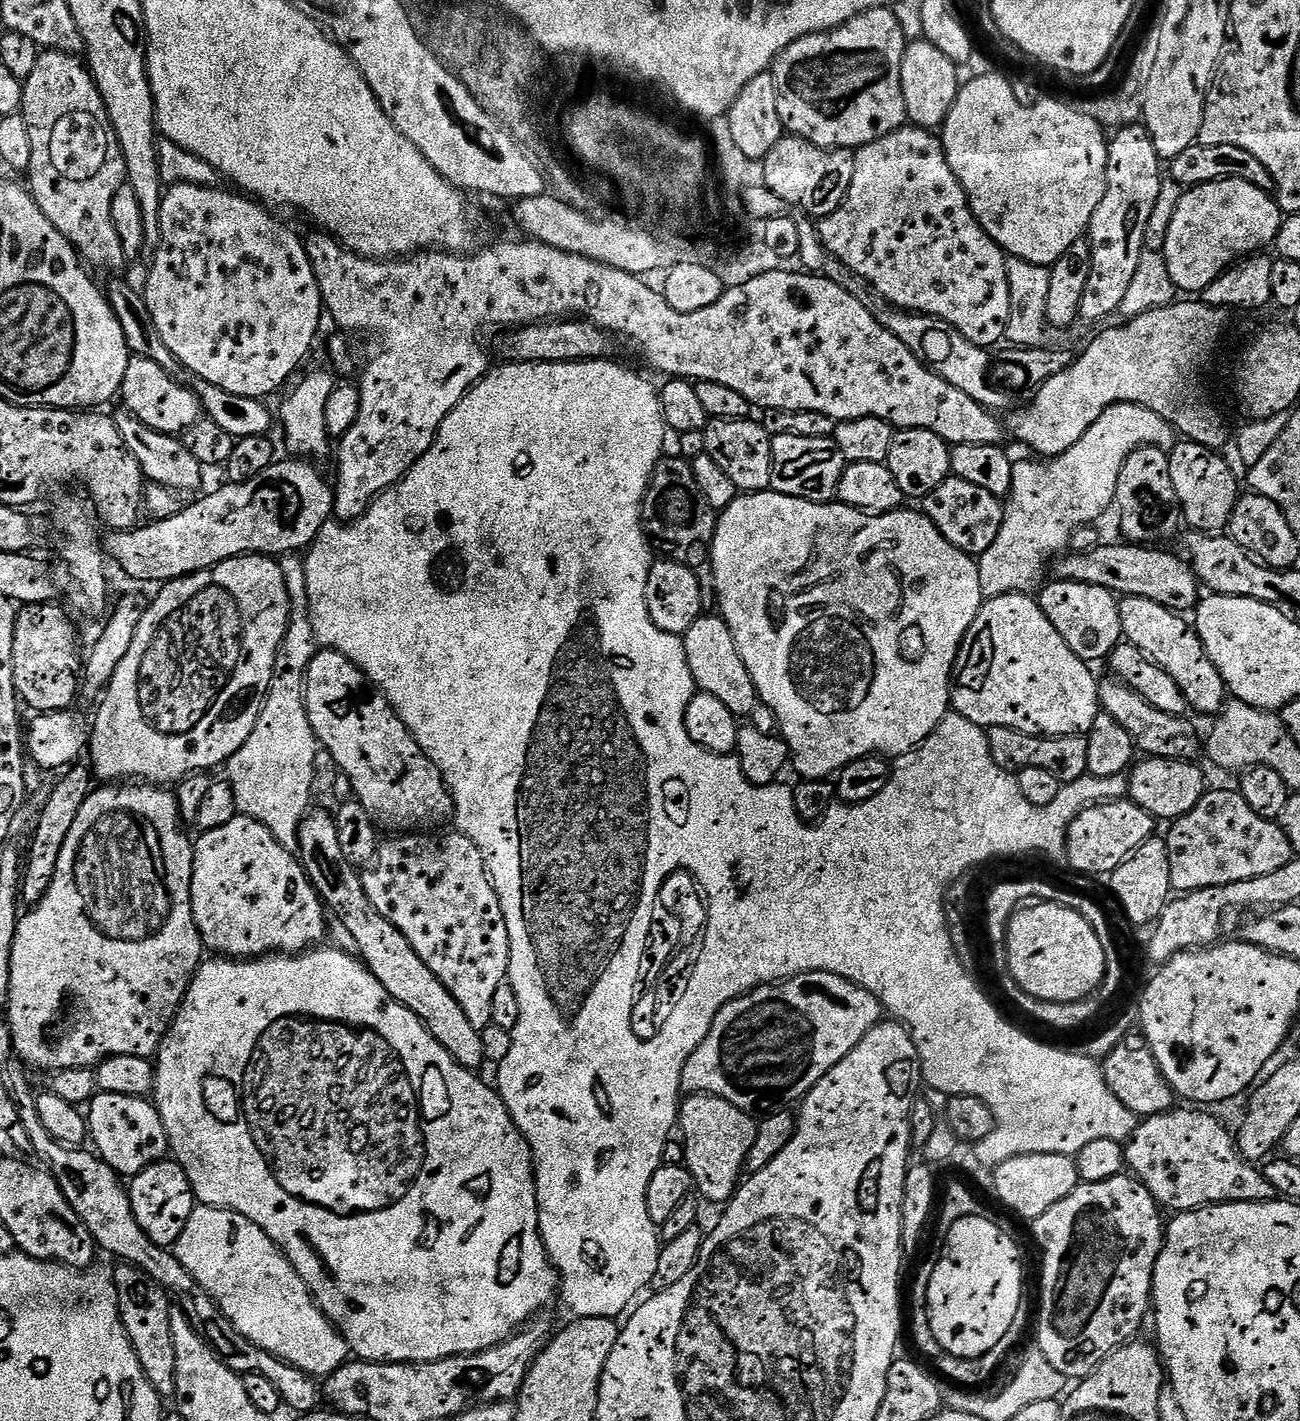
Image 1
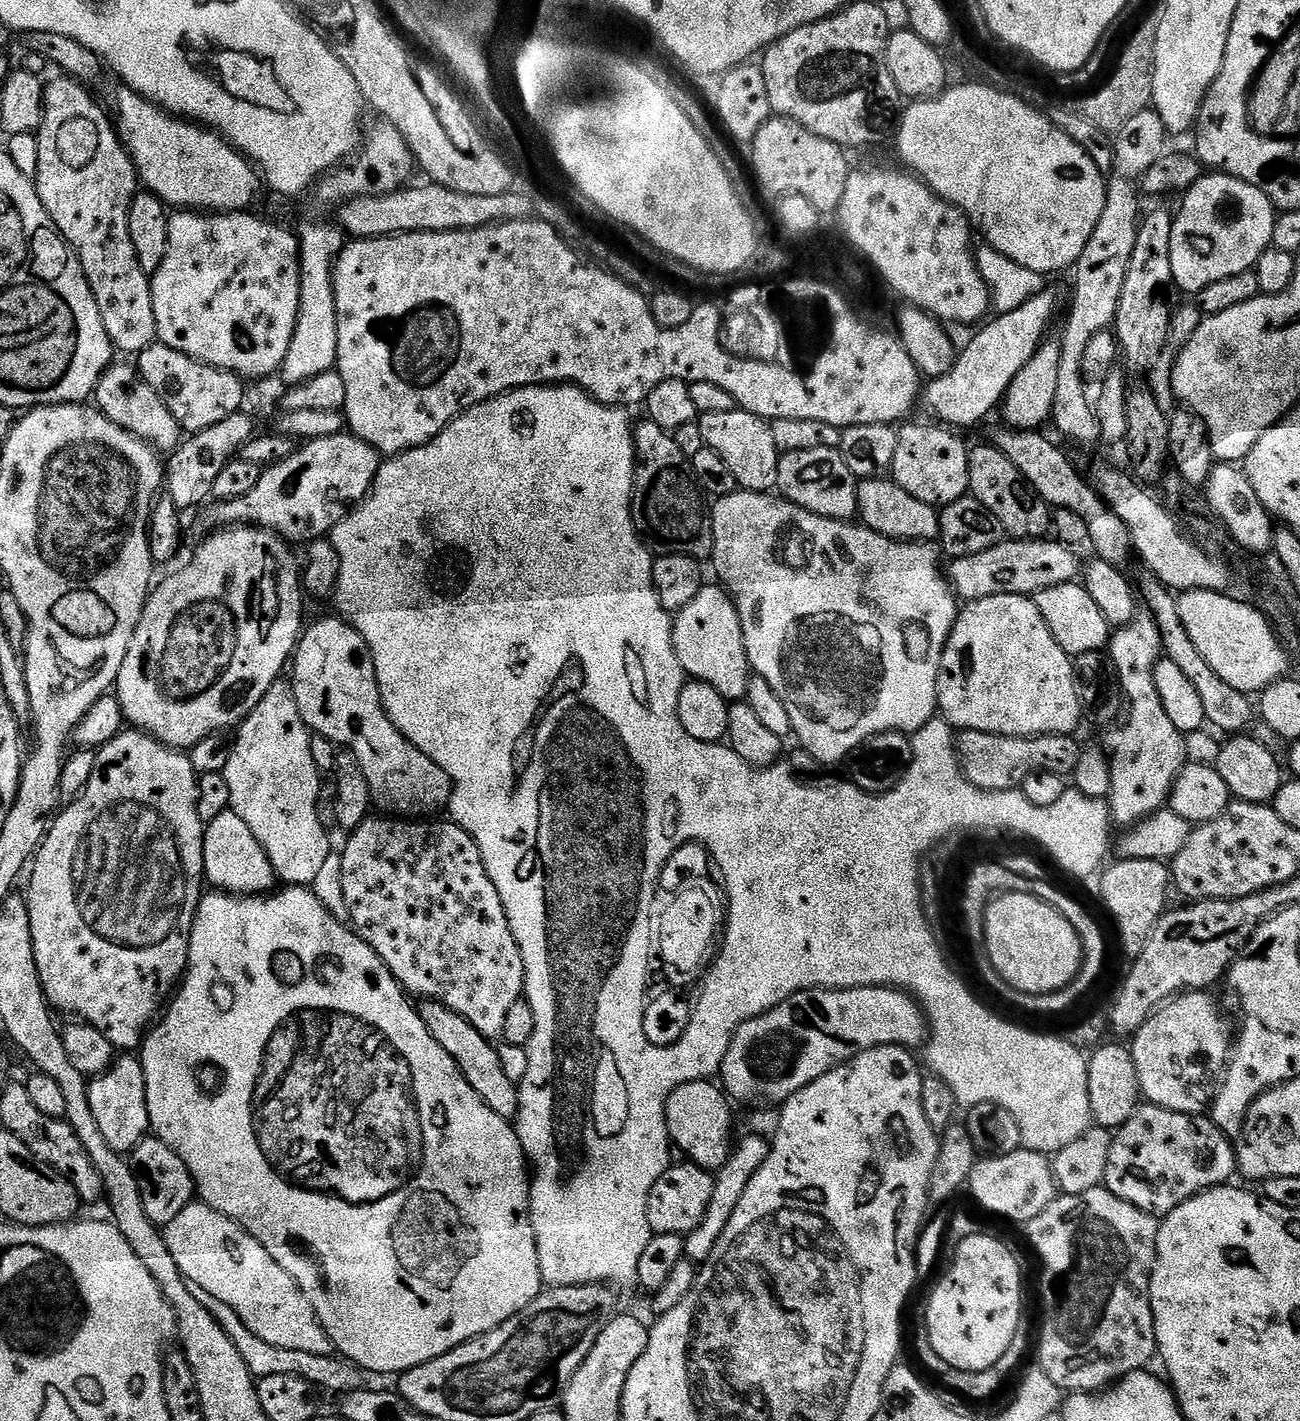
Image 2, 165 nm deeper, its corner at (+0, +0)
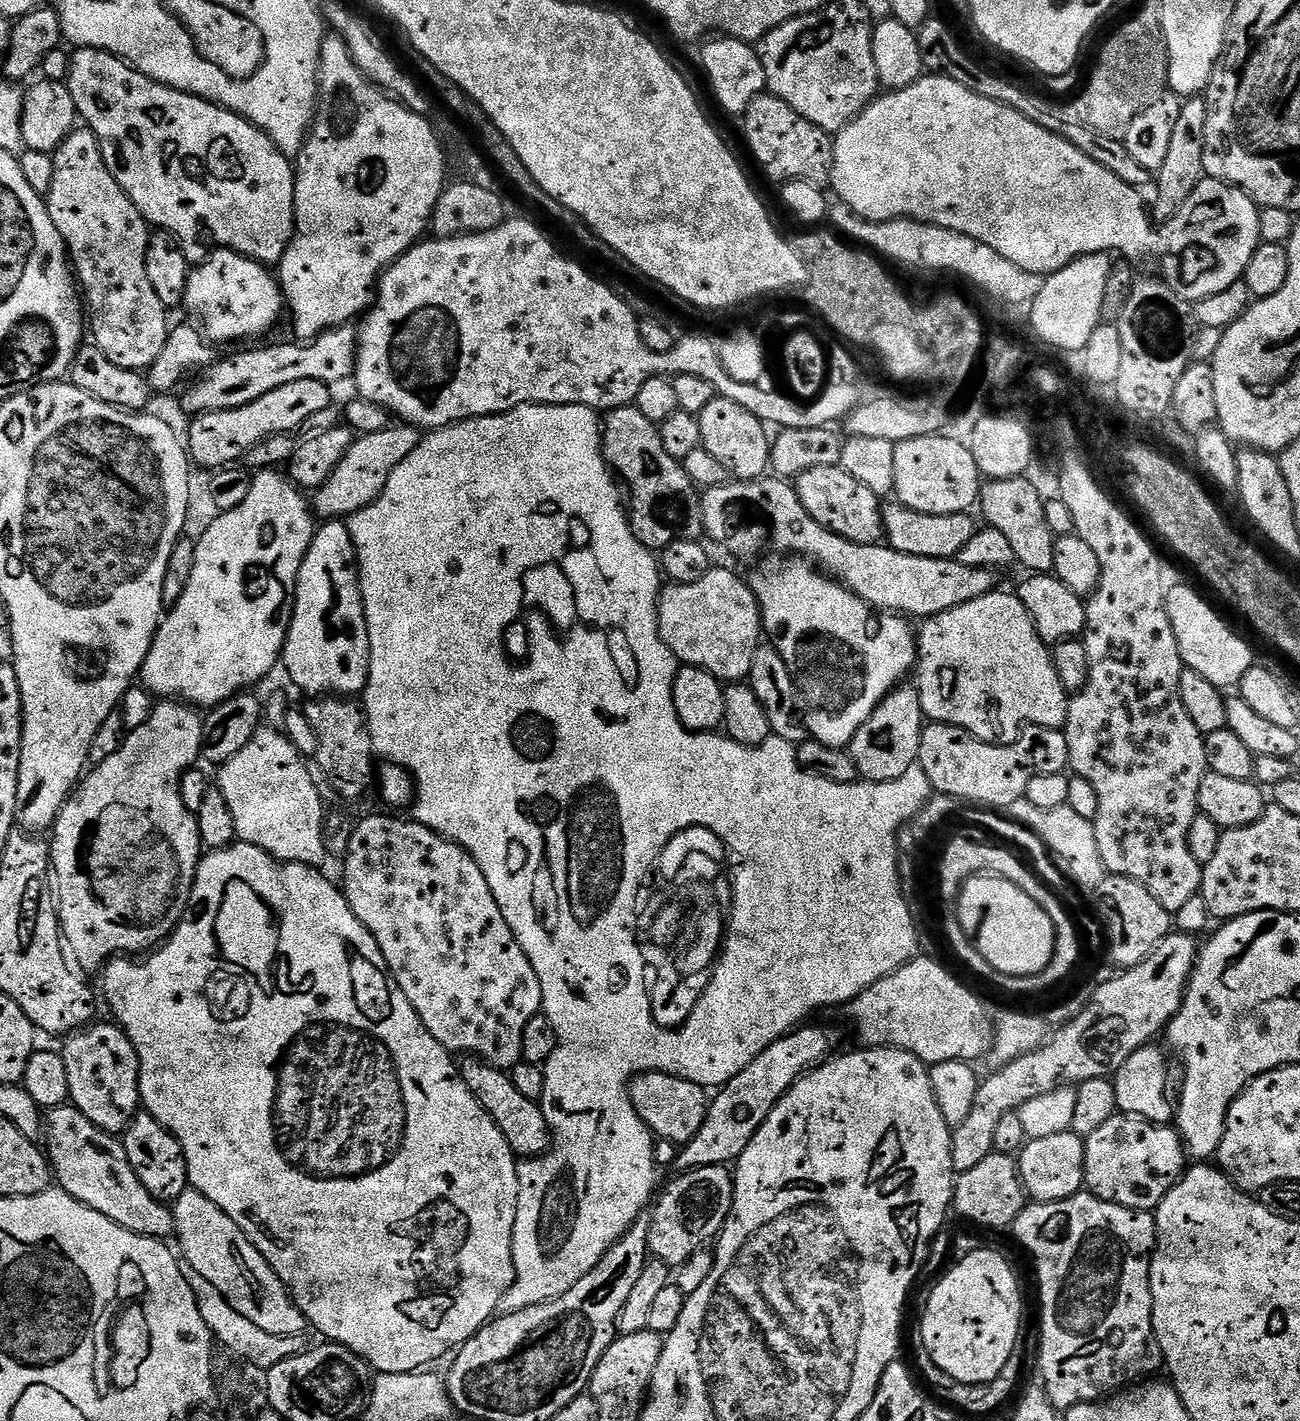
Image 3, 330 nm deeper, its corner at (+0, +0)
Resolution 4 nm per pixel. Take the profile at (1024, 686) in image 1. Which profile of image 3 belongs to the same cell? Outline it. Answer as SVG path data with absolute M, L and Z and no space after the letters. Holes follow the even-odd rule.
M993 590L986 593L982 598L974 598L974 602L966 602L957 608L946 610L937 616L927 617L924 624L918 628L918 673L920 672L920 681L918 687L920 690L920 705L924 711L925 717L929 721L938 724L953 724L962 730L966 730L971 736L977 736L982 742L987 744L1013 744L1019 738L1020 733L1025 728L1037 724L1047 728L1063 729L1064 719L1068 716L1069 693L1064 691L1062 682L1058 678L1058 670L1054 670L1052 653L1049 645L1042 642L1038 630L1034 630L1034 622L1030 614L1026 614L1026 606L1022 606L1019 595L1008 592Z

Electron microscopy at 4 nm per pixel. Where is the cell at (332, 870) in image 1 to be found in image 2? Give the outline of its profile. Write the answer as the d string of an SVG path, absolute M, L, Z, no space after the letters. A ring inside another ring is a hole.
M425 999L418 1011L434 1042L438 1042L438 1046L442 1046L442 1050L446 1050L450 1058L454 1058L458 1070L462 1070L462 1078L466 1078L466 1082L474 1086L474 1094L478 1094L478 1098L482 1098L482 1102L486 1102L486 1106L490 1106L494 1114L515 1121L520 1109L520 1089L502 1071L502 1058L498 1058L497 1045L478 1034L478 1030L474 1030L474 1026L470 1026L470 1022L462 1018L462 1014L454 1014L454 1010L442 1006L436 1000Z

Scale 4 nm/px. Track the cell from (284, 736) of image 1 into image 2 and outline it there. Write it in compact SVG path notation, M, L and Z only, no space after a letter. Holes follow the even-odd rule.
M284 678L278 679L274 682L274 686L270 686L270 690L266 690L262 702L258 702L258 706L254 706L252 713L235 729L230 762L226 762L223 770L226 786L230 786L230 802L232 803L230 810L234 814L238 814L238 818L242 818L242 822L246 822L246 826L250 826L250 834L254 834L254 838L258 838L266 858L270 858L270 866L276 872L277 881L284 886L312 886L316 884L323 877L320 875L323 874L324 867L328 864L328 855L332 852L332 844L328 841L329 829L324 828L322 822L318 822L318 802L322 791L322 783L320 784L322 774L318 770L318 766L314 766L314 754L310 754L312 737L313 733L302 718L302 710L298 710L298 698L294 698L291 683Z

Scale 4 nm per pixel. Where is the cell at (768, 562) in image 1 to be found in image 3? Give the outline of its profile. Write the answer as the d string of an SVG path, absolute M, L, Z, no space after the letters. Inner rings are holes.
M764 558L755 565L752 576L750 575L750 583L752 593L756 595L757 602L760 603L760 622L762 625L763 635L766 637L767 643L775 648L776 652L782 658L782 662L786 662L786 666L790 670L790 674L794 677L794 683L798 689L799 695L802 697L802 704L808 707L808 713L803 713L802 723L808 730L811 739L818 743L825 744L826 747L847 749L852 743L854 734L858 734L858 730L868 719L874 714L874 710L882 701L890 695L895 688L901 687L904 675L908 671L915 669L918 664L918 636L911 628L909 621L899 614L891 612L882 612L867 604L862 598L858 598L849 588L844 587L838 580L833 580L827 574L821 574L809 561L803 558L793 559L793 564L779 564L779 559Z

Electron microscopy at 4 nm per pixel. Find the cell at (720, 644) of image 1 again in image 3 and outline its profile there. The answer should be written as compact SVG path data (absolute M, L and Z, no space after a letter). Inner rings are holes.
M714 566L706 574L706 578L698 578L698 582L685 584L669 583L661 591L658 610L660 637L674 653L681 665L690 668L701 668L721 682L744 682L748 680L750 670L754 666L754 654L762 647L762 625L760 622L760 603L752 593L751 583L740 576L735 576L728 568Z

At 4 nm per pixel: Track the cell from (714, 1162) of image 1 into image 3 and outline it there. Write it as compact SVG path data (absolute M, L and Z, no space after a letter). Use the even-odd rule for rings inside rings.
M641 1072L632 1077L628 1086L628 1097L632 1099L634 1110L638 1118L646 1122L653 1137L677 1146L689 1144L694 1134L702 1130L702 1122L706 1122L710 1096L704 1092L707 1092L705 1085L686 1082L686 1078L661 1072Z

